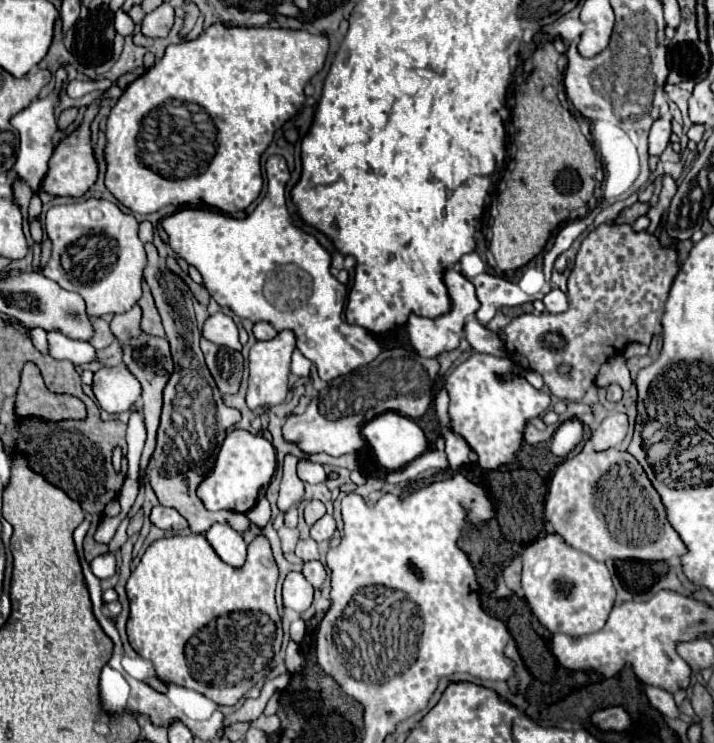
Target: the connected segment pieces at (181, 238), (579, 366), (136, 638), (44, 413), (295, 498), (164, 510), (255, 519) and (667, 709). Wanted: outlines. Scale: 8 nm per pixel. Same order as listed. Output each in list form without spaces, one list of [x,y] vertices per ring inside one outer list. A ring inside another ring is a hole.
[[[273,155],[267,159],[265,169],[269,179],[267,195],[245,219],[231,219],[209,209],[187,207],[165,217],[161,225],[169,235],[171,249],[177,253],[177,257],[193,265],[203,275],[205,289],[219,305],[231,307],[233,313],[241,319],[251,319],[253,323],[265,321],[271,323],[277,331],[293,331],[297,339],[297,349],[317,365],[317,371],[323,381],[331,381],[339,375],[357,369],[359,365],[371,363],[381,353],[381,347],[369,331],[343,321],[347,287],[331,275],[329,251],[321,247],[313,235],[299,229],[291,219],[285,201],[285,185],[289,181],[289,169],[285,159],[281,155]]]
[[[599,225],[593,229],[581,243],[581,249],[575,259],[575,267],[569,275],[569,309],[559,315],[543,313],[543,315],[519,315],[509,325],[503,327],[505,349],[513,363],[539,373],[549,387],[549,391],[567,401],[581,401],[585,391],[593,385],[599,367],[605,359],[623,353],[627,343],[645,343],[649,345],[653,335],[661,333],[661,315],[663,305],[669,295],[669,287],[673,277],[679,271],[677,253],[673,249],[663,249],[659,239],[649,235],[647,231],[635,233],[631,225]],[[569,363],[573,367],[571,375],[559,375],[557,365]]]
[[[261,533],[251,541],[247,561],[245,561],[245,565],[241,569],[235,569],[235,567],[223,563],[219,559],[219,555],[213,551],[213,547],[209,545],[209,541],[205,539],[205,535],[171,535],[171,537],[157,539],[147,547],[147,551],[143,553],[139,565],[135,567],[135,571],[131,573],[131,577],[127,581],[127,595],[129,595],[129,601],[131,601],[131,615],[129,615],[129,621],[127,621],[129,643],[141,657],[147,657],[147,659],[151,659],[155,663],[159,679],[183,685],[187,689],[193,689],[193,691],[209,697],[217,705],[235,705],[261,677],[267,675],[267,671],[269,671],[269,667],[273,663],[273,639],[275,639],[275,633],[281,631],[281,617],[279,617],[277,605],[275,605],[277,575],[279,575],[277,573],[277,563],[273,561],[273,553],[269,551],[269,541]]]
[[[27,363],[21,371],[21,385],[15,397],[17,419],[37,417],[45,421],[61,419],[85,419],[87,409],[83,401],[73,395],[55,395],[51,393],[41,377],[41,371],[35,363]]]
[[[293,455],[285,457],[281,491],[279,491],[279,499],[277,499],[277,507],[283,513],[287,513],[295,503],[299,503],[303,499],[303,493],[305,493],[303,481],[297,475],[297,463],[299,463],[299,457],[293,457]]]
[[[161,505],[155,507],[151,511],[151,523],[167,531],[175,531],[175,533],[183,531],[183,517],[177,517],[177,511],[169,507],[161,507]]]
[[[263,497],[263,499],[259,499],[257,501],[257,505],[251,509],[251,511],[247,511],[245,513],[247,515],[247,519],[255,525],[255,527],[259,527],[259,529],[263,529],[265,525],[267,525],[267,521],[271,519],[271,509],[269,509],[269,501]]]
[[[645,685],[645,695],[647,695],[649,703],[651,703],[659,713],[663,713],[663,715],[667,715],[667,717],[671,717],[671,719],[679,717],[679,709],[677,709],[677,705],[675,705],[675,701],[673,701],[673,695],[671,695],[669,691],[665,691],[665,689],[661,689],[661,687]]]

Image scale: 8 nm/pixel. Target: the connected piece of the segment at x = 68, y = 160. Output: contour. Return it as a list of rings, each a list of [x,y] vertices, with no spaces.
[[[83,123],[63,143],[59,143],[59,147],[55,147],[53,157],[49,161],[49,171],[47,171],[41,187],[51,195],[81,197],[95,181],[97,181],[97,163],[93,157],[91,141],[89,141],[89,125]]]

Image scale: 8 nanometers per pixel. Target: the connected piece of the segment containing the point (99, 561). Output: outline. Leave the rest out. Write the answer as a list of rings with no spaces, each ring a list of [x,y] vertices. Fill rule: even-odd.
[[[113,553],[97,555],[97,557],[91,561],[91,569],[93,569],[93,573],[95,573],[99,579],[107,579],[107,577],[115,575],[115,567],[117,567],[117,561],[115,561],[115,555],[113,555]]]

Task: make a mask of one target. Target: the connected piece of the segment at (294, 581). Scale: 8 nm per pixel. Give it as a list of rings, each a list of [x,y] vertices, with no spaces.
[[[289,573],[283,583],[283,605],[303,613],[309,609],[313,601],[313,587],[301,573]]]

